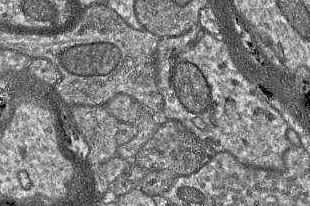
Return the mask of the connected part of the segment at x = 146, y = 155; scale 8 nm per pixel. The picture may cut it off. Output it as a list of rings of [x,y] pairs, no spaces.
[[[167,120],[158,127],[153,137],[139,149],[132,161],[146,171],[170,170],[176,176],[185,176],[199,170],[215,154],[216,152],[208,144],[199,140],[180,122]]]

